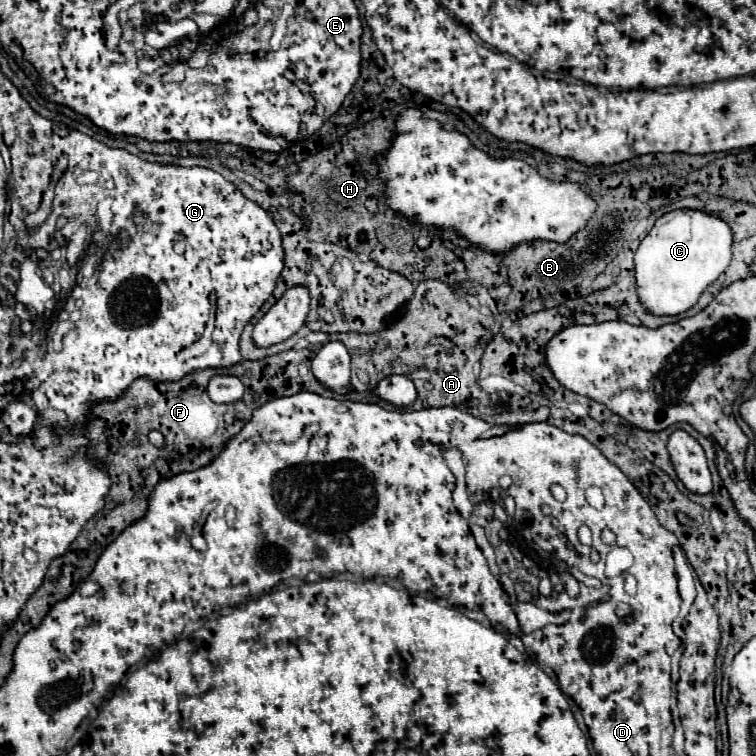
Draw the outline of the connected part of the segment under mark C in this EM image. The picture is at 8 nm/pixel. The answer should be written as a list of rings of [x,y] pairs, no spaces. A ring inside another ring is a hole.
[[[695,208],[663,214],[635,252],[639,300],[657,316],[673,316],[689,310],[701,292],[729,266],[731,248],[733,230],[719,214]]]

